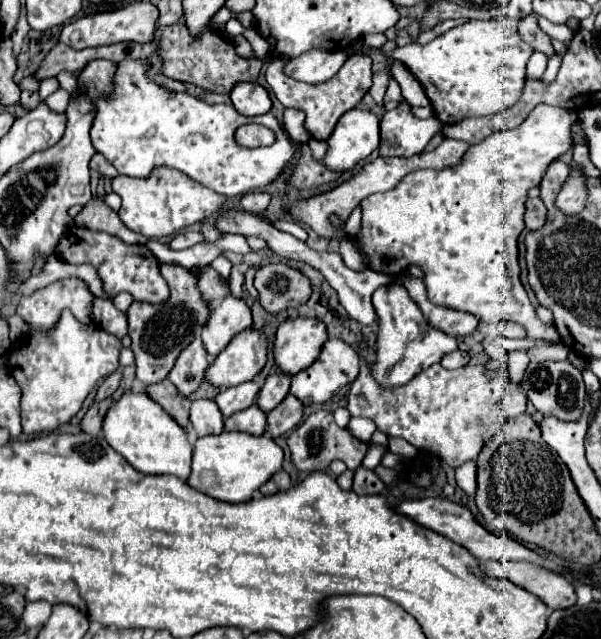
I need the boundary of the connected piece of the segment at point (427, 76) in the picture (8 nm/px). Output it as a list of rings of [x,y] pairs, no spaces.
[[[498,19],[468,21],[426,45],[410,43],[406,47],[396,47],[390,53],[373,47],[362,47],[353,54],[372,56],[378,53],[402,61],[424,87],[426,97],[430,99],[432,107],[436,107],[436,117],[444,123],[458,123],[468,117],[500,113],[516,105],[522,97],[526,85],[526,69],[522,69],[522,65],[528,63],[532,47],[526,45],[516,31],[510,31],[512,29],[508,29]]]

